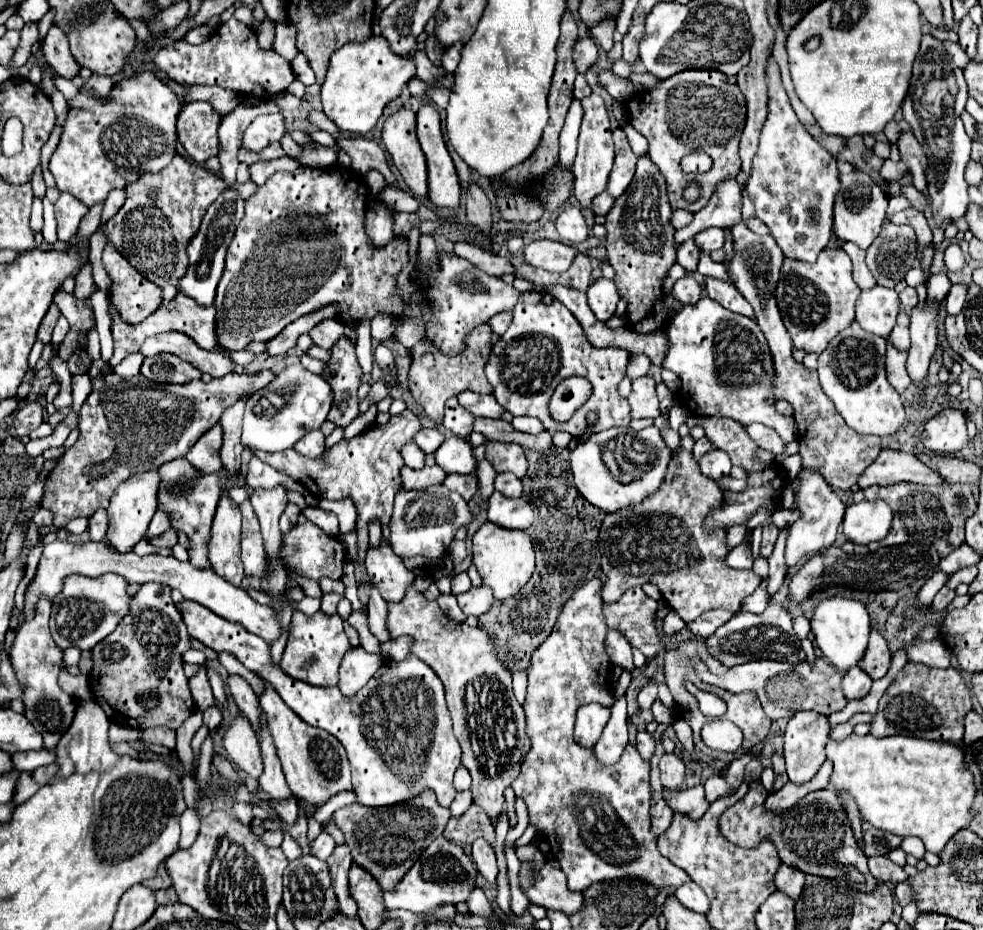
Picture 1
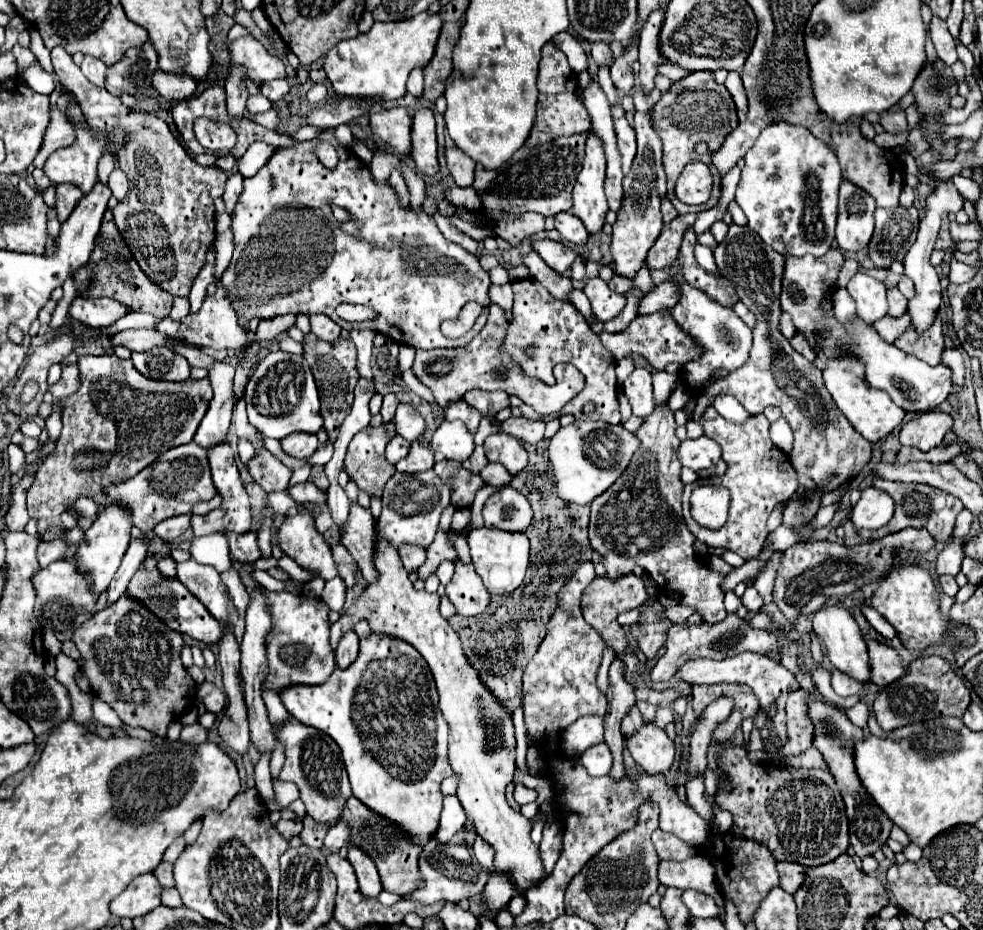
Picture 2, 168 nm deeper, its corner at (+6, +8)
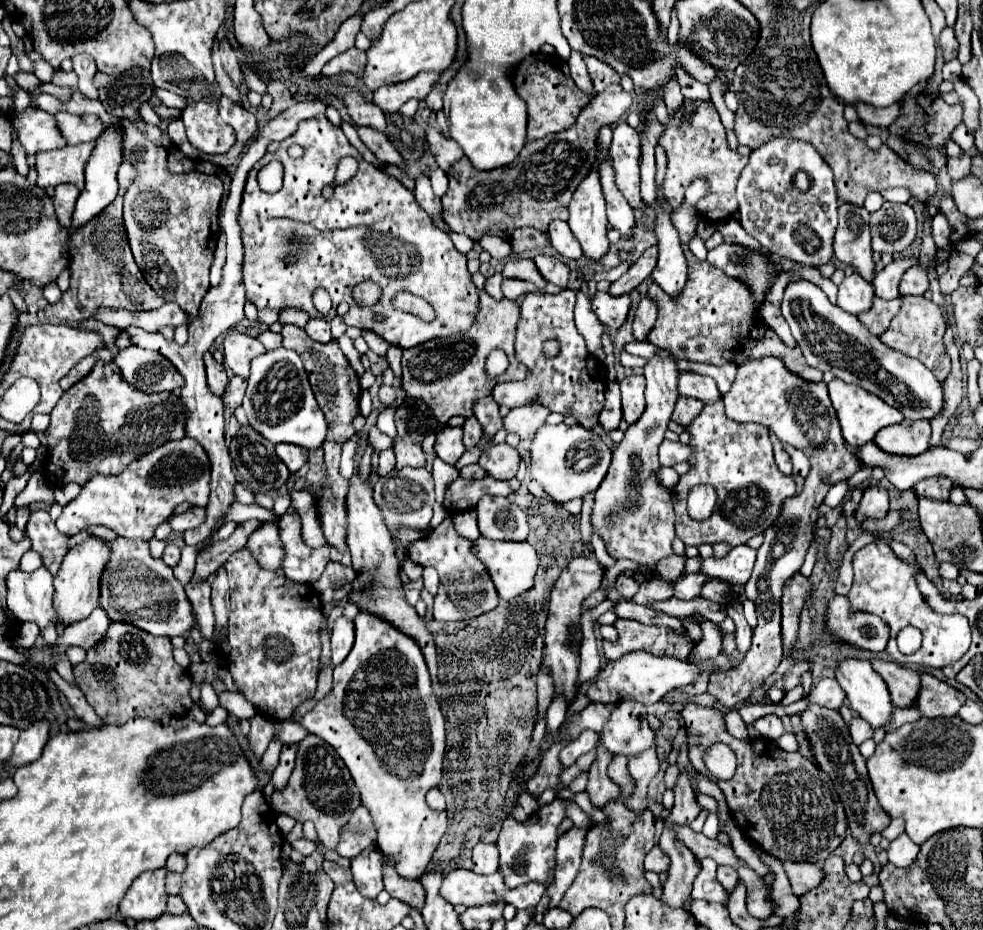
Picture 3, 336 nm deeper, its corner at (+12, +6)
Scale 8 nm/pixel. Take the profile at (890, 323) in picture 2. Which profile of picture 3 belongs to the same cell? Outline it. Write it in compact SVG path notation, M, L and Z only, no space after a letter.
M876 297L872 309L870 309L868 313L864 313L864 315L858 315L858 319L866 325L866 329L868 329L870 333L878 335L878 333L882 333L884 327L890 325L892 317L900 311L900 305L902 305L900 299L884 301L884 299L878 299L878 297Z

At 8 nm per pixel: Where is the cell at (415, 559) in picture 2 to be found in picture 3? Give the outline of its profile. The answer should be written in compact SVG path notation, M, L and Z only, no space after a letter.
M444 519L428 537L422 537L414 543L408 543L402 547L406 551L406 557L410 557L414 563L422 567L436 567L440 575L440 589L434 597L434 619L436 621L460 621L460 619L472 619L486 611L492 611L498 605L498 593L492 585L492 579L486 571L486 567L472 555L470 551L472 541L460 537L454 527L452 519Z

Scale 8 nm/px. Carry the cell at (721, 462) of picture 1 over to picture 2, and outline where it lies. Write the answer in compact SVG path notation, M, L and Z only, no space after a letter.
M706 435L698 439L686 439L678 447L678 461L694 471L712 467L720 461L720 447L716 441L708 439Z

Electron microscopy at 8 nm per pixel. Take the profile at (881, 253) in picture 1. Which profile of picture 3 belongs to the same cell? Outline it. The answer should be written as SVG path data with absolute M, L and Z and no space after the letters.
M884 203L878 211L872 213L870 229L872 229L872 251L876 255L902 253L912 245L912 241L916 237L916 215L914 215L914 209L908 203Z

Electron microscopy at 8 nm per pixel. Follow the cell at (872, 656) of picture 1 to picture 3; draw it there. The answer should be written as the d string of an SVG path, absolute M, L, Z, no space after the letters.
M872 659L872 667L888 685L892 703L896 707L908 707L914 703L920 689L920 677L914 669L884 659Z

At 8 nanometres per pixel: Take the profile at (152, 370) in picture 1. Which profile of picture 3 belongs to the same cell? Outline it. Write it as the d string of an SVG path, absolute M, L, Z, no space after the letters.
M128 347L116 355L114 363L120 367L124 379L144 393L174 391L184 385L184 377L180 377L178 369L172 369L166 357L150 349Z

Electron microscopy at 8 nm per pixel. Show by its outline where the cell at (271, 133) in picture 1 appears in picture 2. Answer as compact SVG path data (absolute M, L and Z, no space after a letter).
M250 95L248 97L248 109L252 111L252 113L264 113L264 111L268 111L272 107L272 103L264 97L264 95Z

